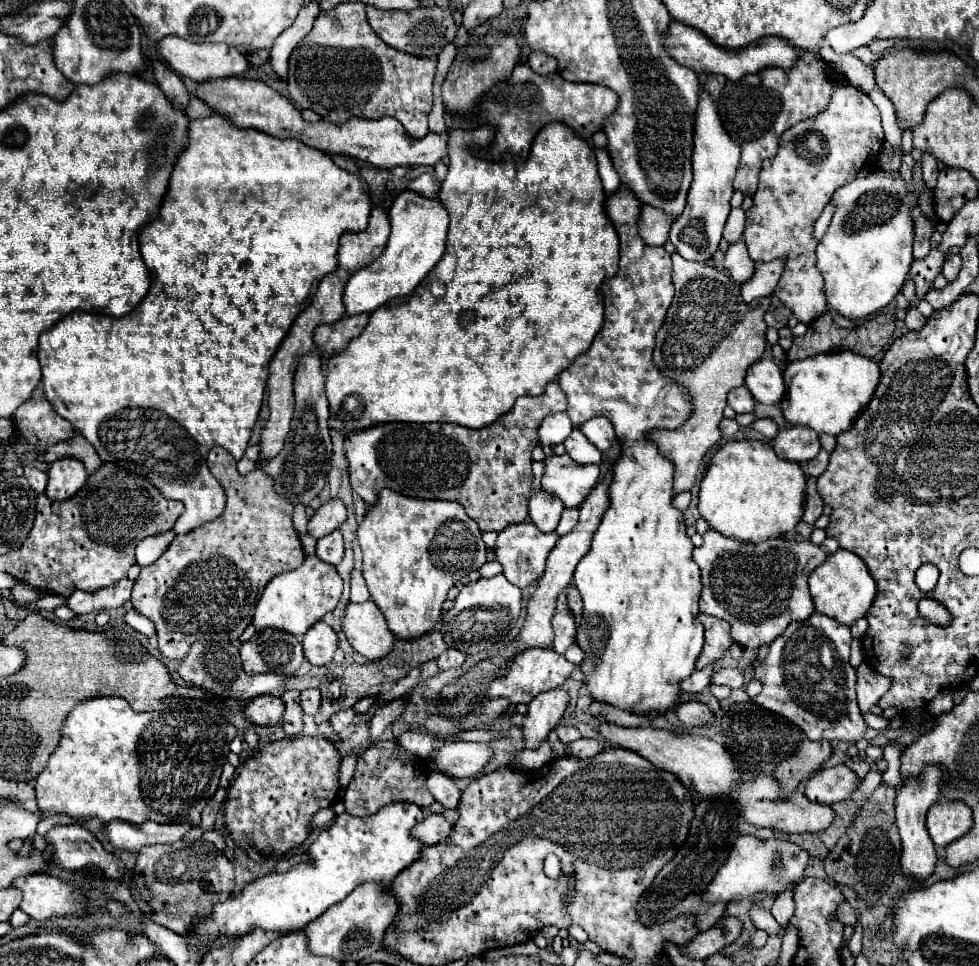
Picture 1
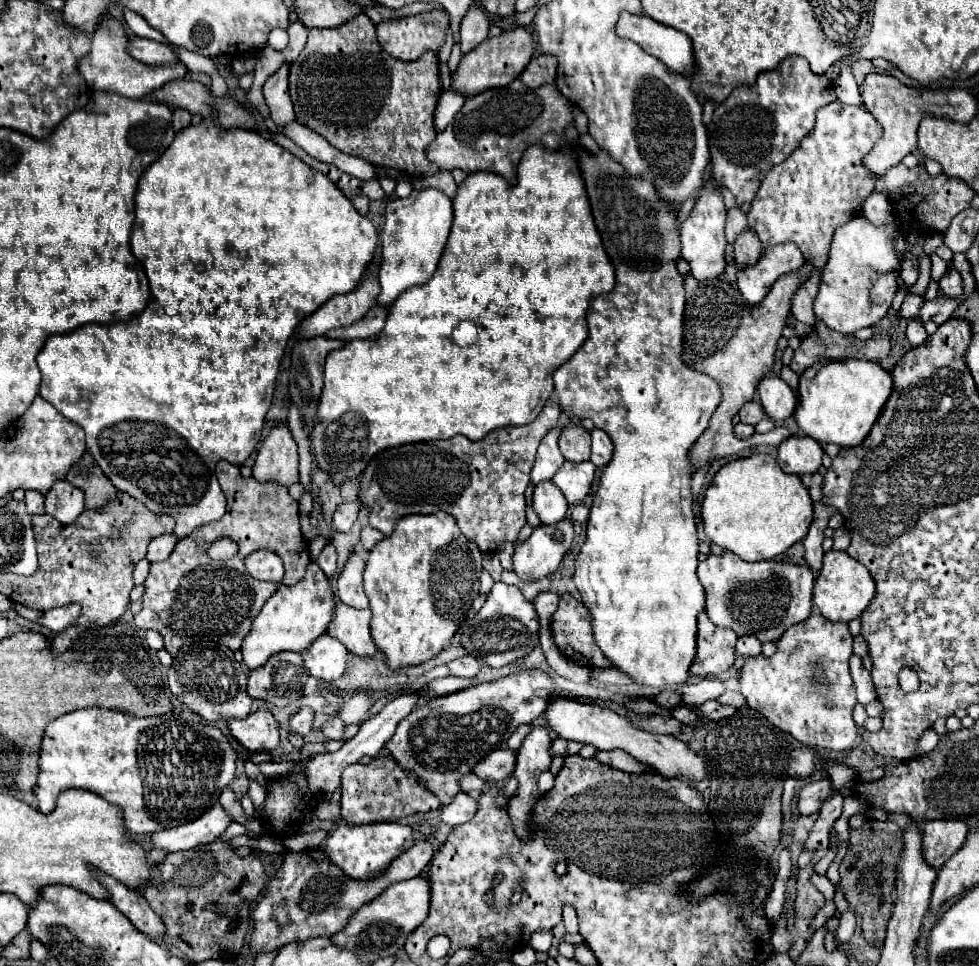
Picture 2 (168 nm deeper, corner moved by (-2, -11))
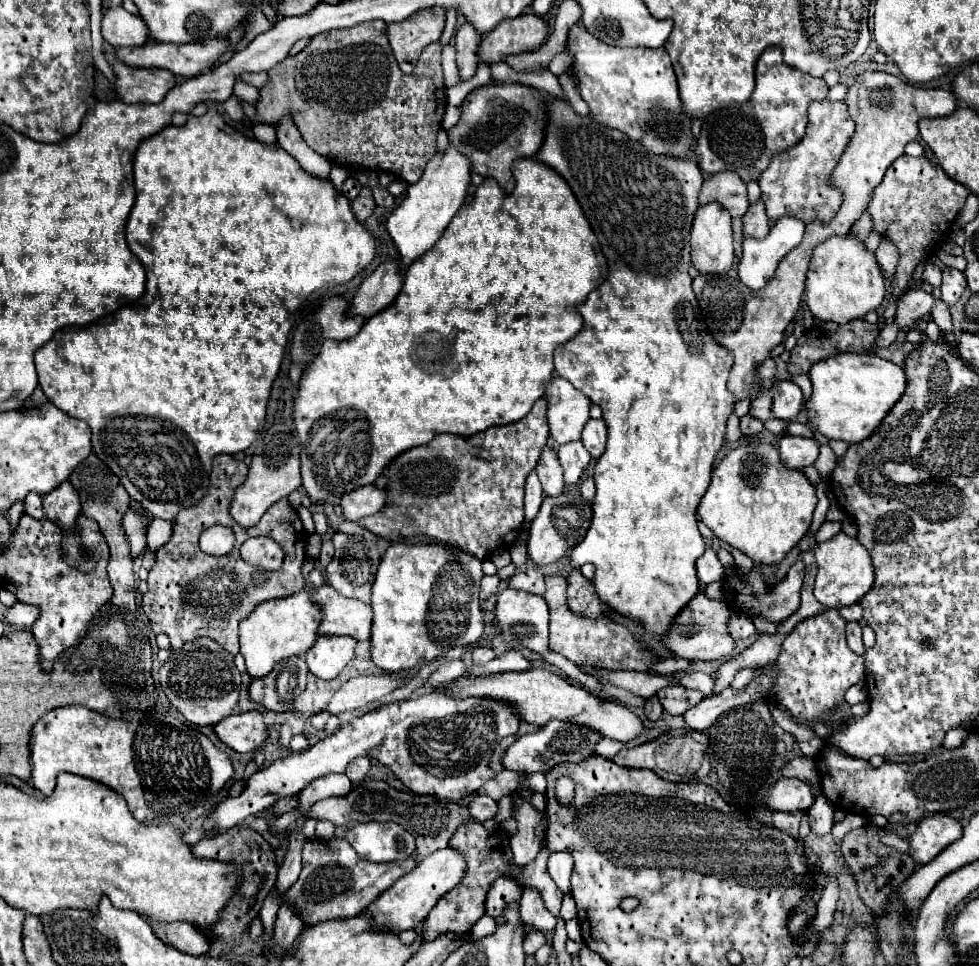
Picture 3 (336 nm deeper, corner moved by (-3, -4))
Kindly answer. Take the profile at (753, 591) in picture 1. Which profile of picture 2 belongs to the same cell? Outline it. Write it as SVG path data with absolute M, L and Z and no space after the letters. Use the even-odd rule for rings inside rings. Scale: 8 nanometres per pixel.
M723 552L719 556L709 554L707 560L697 566L699 582L707 594L707 616L715 626L725 626L737 632L737 636L755 636L759 642L777 642L783 632L799 622L805 622L813 612L811 590L815 582L815 572L807 564L791 564L777 560L761 560L761 562L745 562L733 552Z

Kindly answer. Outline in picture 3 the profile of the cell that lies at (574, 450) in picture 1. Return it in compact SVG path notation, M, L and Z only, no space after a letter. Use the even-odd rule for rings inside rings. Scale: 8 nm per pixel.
M554 375L546 387L544 399L548 401L546 419L554 443L562 445L568 441L578 441L582 427L590 419L588 397L560 375Z

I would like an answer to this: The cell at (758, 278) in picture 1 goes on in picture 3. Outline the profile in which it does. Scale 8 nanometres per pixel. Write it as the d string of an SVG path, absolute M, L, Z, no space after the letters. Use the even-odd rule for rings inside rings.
M790 215L780 217L780 219L772 225L770 233L768 233L764 239L746 237L746 239L744 239L744 255L742 255L740 263L738 263L740 281L742 281L746 287L750 287L752 291L762 289L762 287L772 279L772 275L774 275L774 271L776 271L780 259L782 259L790 249L794 249L794 247L802 241L802 237L804 237L804 225L802 225L802 221L796 219L796 217L790 217Z

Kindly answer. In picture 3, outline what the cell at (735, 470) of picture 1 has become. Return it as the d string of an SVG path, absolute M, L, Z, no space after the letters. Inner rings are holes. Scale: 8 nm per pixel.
M784 435L778 449L764 443L732 449L714 469L710 487L698 503L698 519L706 523L718 539L742 551L754 563L764 565L780 563L806 535L818 501L814 485L798 471L814 465L818 443L806 437Z

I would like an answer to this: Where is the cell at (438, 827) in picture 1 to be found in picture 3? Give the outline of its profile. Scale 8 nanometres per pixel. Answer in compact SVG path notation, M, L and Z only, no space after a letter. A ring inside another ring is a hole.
M330 839L330 841L308 841L302 851L302 865L304 867L298 881L290 887L284 899L296 907L304 923L316 925L322 921L346 919L354 917L356 913L362 913L394 881L410 873L416 867L416 861L404 859L390 863L372 863L360 859L346 839Z

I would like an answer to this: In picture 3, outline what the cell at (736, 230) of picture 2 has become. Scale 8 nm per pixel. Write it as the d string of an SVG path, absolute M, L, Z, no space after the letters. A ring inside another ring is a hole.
M720 171L704 181L700 205L706 205L706 201L718 201L732 217L742 217L750 205L746 183L734 171Z

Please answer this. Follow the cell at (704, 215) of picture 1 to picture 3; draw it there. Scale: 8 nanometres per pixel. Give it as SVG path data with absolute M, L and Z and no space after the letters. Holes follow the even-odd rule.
M702 205L692 225L692 265L704 275L724 275L734 265L730 215L722 205Z

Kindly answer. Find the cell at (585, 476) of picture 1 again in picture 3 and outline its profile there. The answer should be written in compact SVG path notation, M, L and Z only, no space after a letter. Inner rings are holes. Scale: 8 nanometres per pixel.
M570 441L566 445L558 447L558 457L560 457L560 465L564 469L564 481L566 485L576 485L582 471L586 469L586 465L590 463L590 453L586 451L586 447L580 441Z

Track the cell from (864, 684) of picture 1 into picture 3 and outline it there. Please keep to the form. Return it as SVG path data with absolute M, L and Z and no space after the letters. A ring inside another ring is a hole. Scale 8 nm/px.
M848 623L846 625L846 641L848 641L848 647L858 653L858 655L864 655L864 645L862 645L862 627L860 623Z

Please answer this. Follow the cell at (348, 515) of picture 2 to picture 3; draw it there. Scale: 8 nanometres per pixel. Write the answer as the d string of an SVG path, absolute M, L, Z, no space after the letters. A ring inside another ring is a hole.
M364 485L346 497L342 497L344 517L350 521L360 521L366 515L378 513L386 505L386 491L378 489L376 485Z

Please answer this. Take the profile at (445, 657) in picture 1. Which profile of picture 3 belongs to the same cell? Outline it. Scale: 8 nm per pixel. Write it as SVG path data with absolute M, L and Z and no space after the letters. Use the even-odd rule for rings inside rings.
M476 647L472 651L472 663L476 665L482 665L482 663L488 663L490 659L494 659L496 653L490 649L490 647Z

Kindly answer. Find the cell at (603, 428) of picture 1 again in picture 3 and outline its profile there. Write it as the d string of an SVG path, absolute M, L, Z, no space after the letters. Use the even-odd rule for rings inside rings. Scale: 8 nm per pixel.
M590 419L582 429L582 443L594 459L598 459L604 453L606 439L608 439L608 433L606 433L604 419Z

